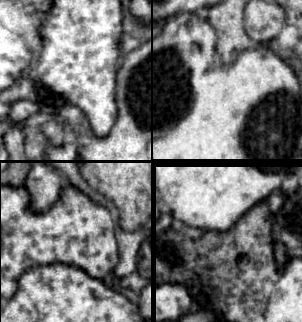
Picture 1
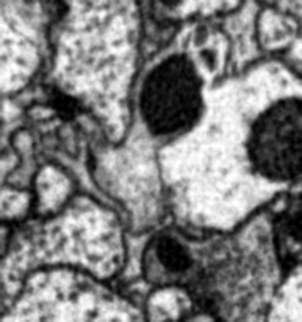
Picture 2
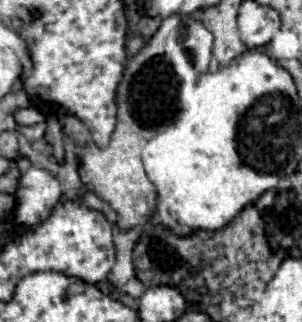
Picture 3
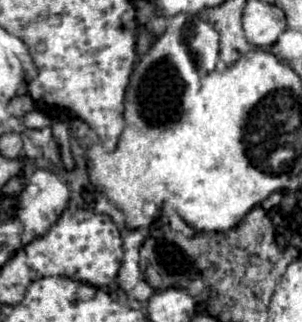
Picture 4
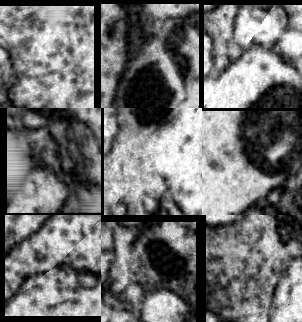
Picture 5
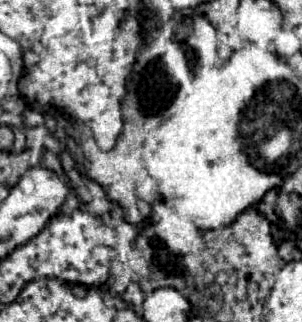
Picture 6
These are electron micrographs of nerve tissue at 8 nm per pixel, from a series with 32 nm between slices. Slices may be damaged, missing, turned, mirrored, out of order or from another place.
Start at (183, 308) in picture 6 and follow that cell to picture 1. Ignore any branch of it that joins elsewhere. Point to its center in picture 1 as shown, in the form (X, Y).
(167, 304)

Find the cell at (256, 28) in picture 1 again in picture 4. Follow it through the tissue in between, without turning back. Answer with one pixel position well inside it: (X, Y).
(260, 16)

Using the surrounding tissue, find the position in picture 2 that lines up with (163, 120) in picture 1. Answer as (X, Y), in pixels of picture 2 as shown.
(172, 129)

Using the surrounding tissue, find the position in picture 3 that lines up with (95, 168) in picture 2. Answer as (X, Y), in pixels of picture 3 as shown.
(81, 170)

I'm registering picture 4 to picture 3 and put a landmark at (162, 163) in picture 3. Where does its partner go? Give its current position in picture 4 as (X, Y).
(169, 165)

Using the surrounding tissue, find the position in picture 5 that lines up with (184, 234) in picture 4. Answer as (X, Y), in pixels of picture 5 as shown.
(176, 234)

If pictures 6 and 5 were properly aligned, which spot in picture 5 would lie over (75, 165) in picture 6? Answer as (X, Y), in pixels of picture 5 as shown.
(77, 167)

